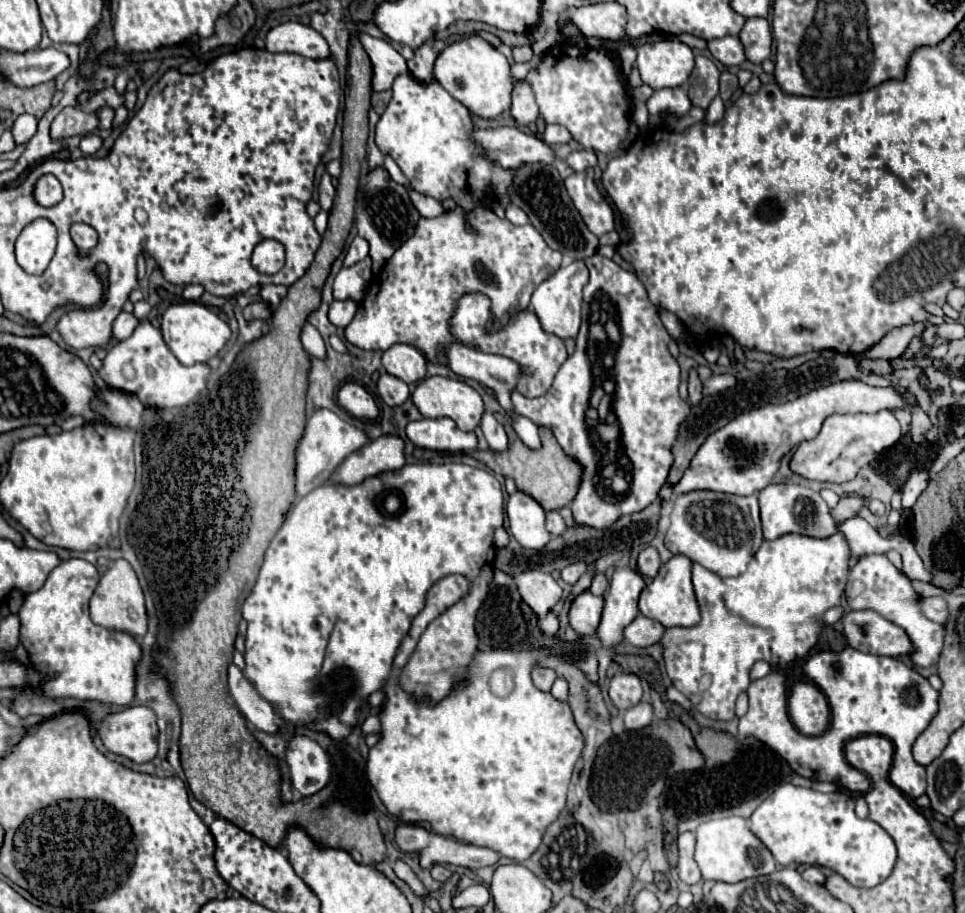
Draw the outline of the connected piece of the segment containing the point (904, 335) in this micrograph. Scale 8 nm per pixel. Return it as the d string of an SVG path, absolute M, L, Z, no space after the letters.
M910 325L910 327L898 327L892 329L880 343L876 343L872 349L868 349L864 355L868 359L896 359L904 353L910 339L914 335L920 335L924 331L924 325Z

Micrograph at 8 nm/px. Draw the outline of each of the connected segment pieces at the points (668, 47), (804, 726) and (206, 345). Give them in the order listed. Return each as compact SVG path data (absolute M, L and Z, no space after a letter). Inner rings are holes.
M676 37L638 47L638 71L652 89L678 87L686 83L694 69L694 53Z
M792 678L790 682L788 712L796 729L804 735L822 735L828 729L828 701L814 683L804 678Z
M186 301L170 305L162 315L162 335L170 351L176 355L176 359L184 365L196 365L206 363L210 357L214 357L230 339L230 327L226 321L218 317L215 309L200 301Z

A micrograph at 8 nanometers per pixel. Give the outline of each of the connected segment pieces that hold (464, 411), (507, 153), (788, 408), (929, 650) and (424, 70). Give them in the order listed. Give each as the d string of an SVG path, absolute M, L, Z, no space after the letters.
M440 375L426 377L424 381L420 381L416 385L416 389L412 391L412 403L422 413L422 417L430 417L430 419L450 417L450 419L456 421L456 425L462 431L474 431L474 427L480 423L480 417L482 417L482 411L484 411L484 403L482 403L482 397L478 395L478 391L474 391L464 381L440 377Z
M518 127L476 129L474 139L482 143L488 157L504 169L518 169L524 163L552 165L558 161L554 149L544 141L540 133L526 135Z
M838 381L838 383L826 385L826 387L812 389L810 393L800 395L794 401L788 401L782 405L764 405L764 407L752 409L744 415L738 415L732 423L718 429L702 443L702 447L694 455L690 467L684 471L680 483L674 485L674 493L684 495L688 491L706 491L708 489L708 491L734 493L734 495L752 495L752 493L764 489L766 485L770 485L772 477L778 471L780 459L794 445L798 445L800 441L806 441L806 439L814 439L818 435L818 431L828 415L832 415L832 413L876 413L882 409L896 411L896 409L904 409L904 407L908 407L908 399L894 387L872 387L862 381Z
M864 555L856 561L856 565L850 571L848 585L846 585L846 599L850 609L872 609L880 613L882 617L890 619L892 623L900 625L908 637L912 639L916 653L910 655L910 659L920 667L930 667L938 663L940 651L942 651L942 637L944 627L926 619L920 611L920 597L910 585L910 579L898 571L886 555Z
M432 39L428 43L424 43L424 47L414 49L414 57L408 61L408 69L410 73L420 79L420 81L430 81L432 79L432 67L434 67L434 59L436 55L444 49L446 41L442 39Z

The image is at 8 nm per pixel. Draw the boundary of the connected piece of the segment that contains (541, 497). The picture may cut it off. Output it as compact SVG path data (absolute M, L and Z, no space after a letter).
M508 417L504 419L504 427L506 427L508 439L510 439L510 445L506 449L508 461L506 461L506 465L490 465L490 469L496 473L514 477L518 489L532 495L546 511L554 511L554 509L562 509L562 507L570 505L570 501L576 497L576 491L580 489L584 467L576 459L572 459L570 455L564 453L564 449L558 445L558 441L554 439L550 429L540 427L542 445L540 445L540 449L530 449L514 433Z

